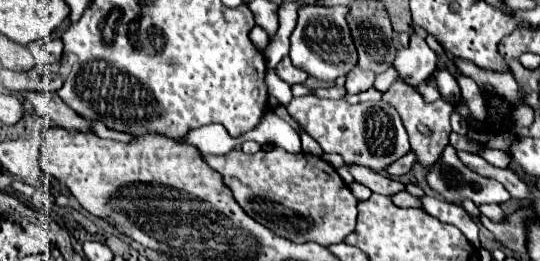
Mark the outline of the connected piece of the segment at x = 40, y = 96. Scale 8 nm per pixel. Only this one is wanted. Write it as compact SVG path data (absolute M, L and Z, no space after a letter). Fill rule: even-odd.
M26 92L24 98L34 106L40 116L52 120L56 126L66 130L84 130L84 134L92 132L92 124L86 118L78 116L74 110L70 110L60 98L56 98L56 94Z

